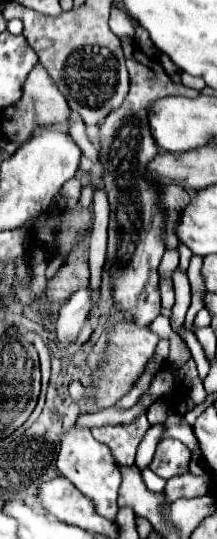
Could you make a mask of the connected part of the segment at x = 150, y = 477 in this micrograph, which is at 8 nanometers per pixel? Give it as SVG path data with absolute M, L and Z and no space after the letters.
M145 468L142 470L142 477L145 479L145 485L147 485L149 491L155 491L155 493L163 491L163 487L165 487L165 479L161 479L161 477L156 475L151 469Z

